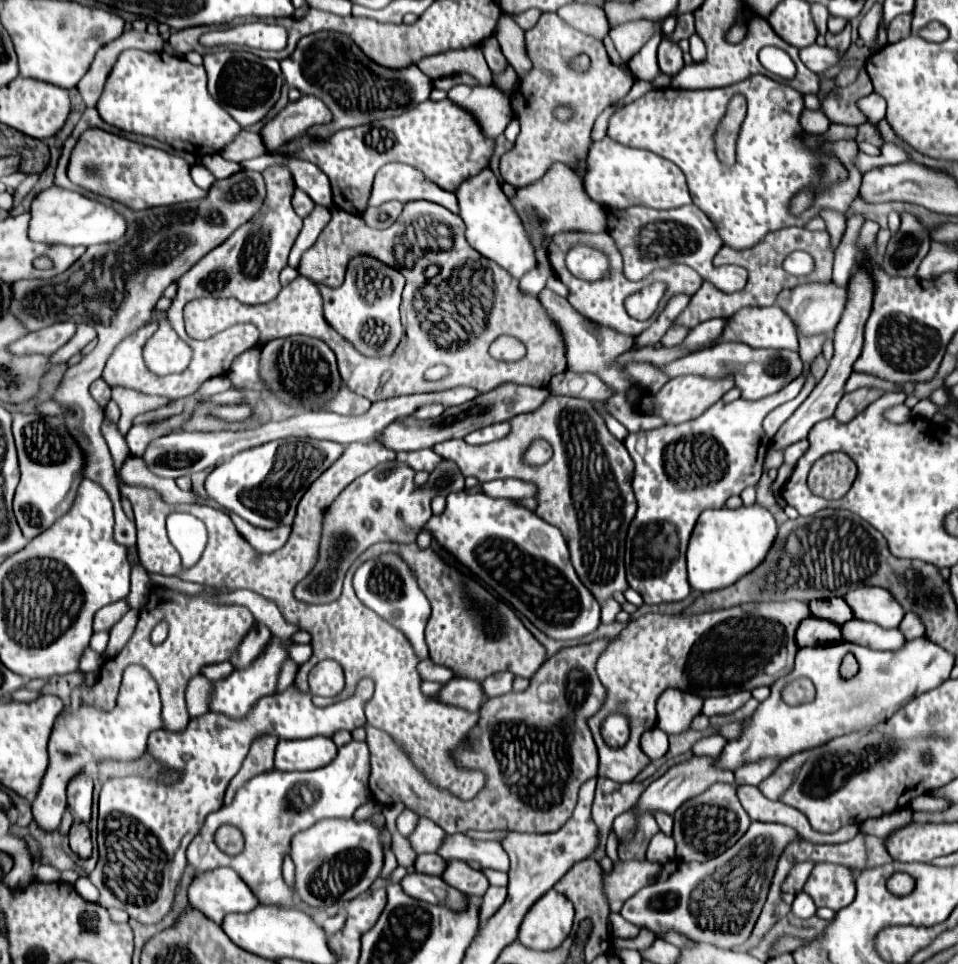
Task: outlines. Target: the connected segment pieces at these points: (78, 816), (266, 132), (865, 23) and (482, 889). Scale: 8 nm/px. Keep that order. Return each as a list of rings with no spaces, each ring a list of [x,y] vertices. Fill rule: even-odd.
[[[78,773],[68,783],[68,805],[74,811],[74,819],[88,823],[92,807],[92,779],[86,773]]]
[[[302,95],[298,101],[288,103],[272,121],[270,129],[262,129],[262,145],[266,153],[276,151],[282,143],[304,135],[314,125],[330,123],[332,115],[324,102],[314,95]]]
[[[874,3],[874,7],[864,15],[864,19],[860,21],[860,27],[858,27],[858,33],[860,37],[864,39],[864,43],[868,45],[870,39],[874,39],[876,35],[876,29],[880,25],[880,17],[882,17],[882,7],[880,3]]]
[[[448,861],[442,879],[454,889],[460,889],[464,895],[472,895],[472,897],[482,897],[488,889],[488,879],[484,877],[484,873],[474,871],[464,861]]]

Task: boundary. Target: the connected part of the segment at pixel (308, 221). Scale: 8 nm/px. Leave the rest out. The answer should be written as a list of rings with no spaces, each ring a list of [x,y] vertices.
[[[316,205],[314,211],[304,219],[304,227],[302,227],[302,231],[300,231],[300,235],[298,235],[292,251],[290,251],[290,261],[288,261],[290,267],[298,267],[298,261],[302,257],[302,253],[318,239],[320,231],[322,231],[322,225],[318,223],[318,219],[320,217],[318,217],[318,205]]]

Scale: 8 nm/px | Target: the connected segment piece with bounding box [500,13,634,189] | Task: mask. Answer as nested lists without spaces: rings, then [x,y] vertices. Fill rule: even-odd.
[[[542,13],[540,21],[526,31],[525,44],[532,69],[520,77],[520,85],[510,97],[514,117],[520,121],[520,135],[516,145],[500,159],[504,181],[518,189],[542,177],[554,161],[562,161],[572,167],[578,157],[584,157],[592,143],[590,131],[596,117],[614,101],[622,99],[634,83],[628,73],[610,61],[602,41],[576,31],[556,13]],[[573,50],[580,50],[590,57],[590,67],[586,71],[576,71],[570,65],[570,59],[578,55],[572,53]],[[558,105],[572,109],[572,117],[568,121],[558,121],[554,117],[554,109]]]

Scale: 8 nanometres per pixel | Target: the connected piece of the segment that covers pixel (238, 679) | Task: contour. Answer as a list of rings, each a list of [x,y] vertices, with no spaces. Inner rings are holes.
[[[272,637],[272,639],[270,639],[270,643],[266,645],[266,651],[262,653],[262,657],[260,657],[258,661],[254,661],[254,663],[252,663],[248,669],[242,669],[242,671],[234,671],[230,677],[226,677],[226,679],[218,681],[218,683],[214,685],[214,693],[212,693],[210,711],[218,711],[218,713],[224,713],[224,715],[228,715],[228,717],[244,717],[244,715],[246,715],[246,713],[252,709],[252,705],[258,701],[258,697],[262,697],[262,695],[272,695],[272,693],[274,693],[274,689],[276,689],[278,669],[280,669],[280,665],[282,665],[282,661],[288,657],[284,643],[286,643],[286,641]]]

